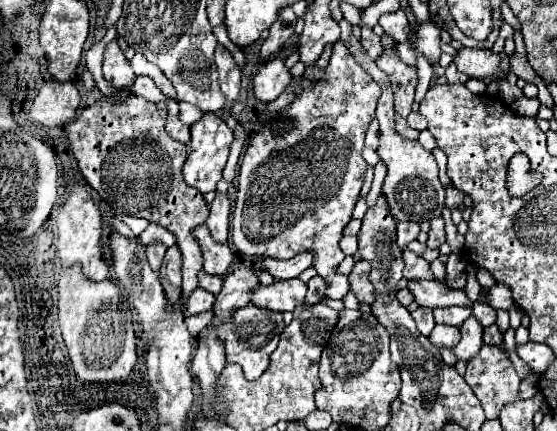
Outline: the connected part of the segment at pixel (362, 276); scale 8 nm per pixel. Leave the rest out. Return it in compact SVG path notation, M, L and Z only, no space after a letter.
M359 261L359 263L355 263L355 267L349 275L349 283L351 283L351 289L355 291L355 295L361 303L373 305L377 295L375 295L375 289L373 289L371 281L369 281L369 273L371 273L371 263Z

